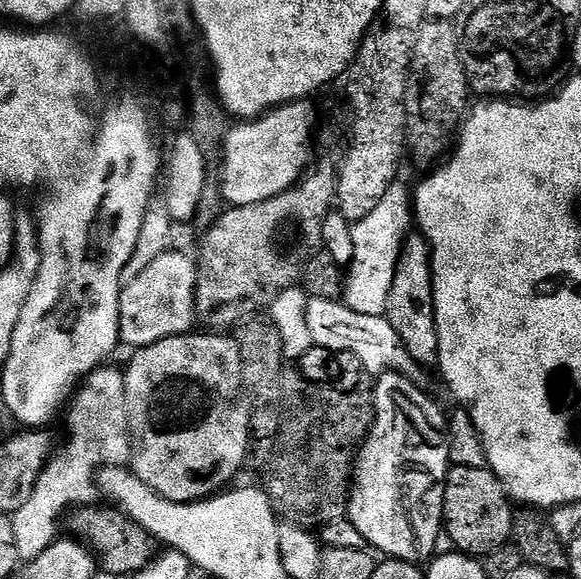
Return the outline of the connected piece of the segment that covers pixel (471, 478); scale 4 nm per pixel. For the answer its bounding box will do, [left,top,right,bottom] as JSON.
[443,466,516,557]

